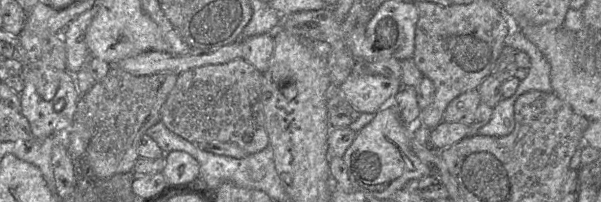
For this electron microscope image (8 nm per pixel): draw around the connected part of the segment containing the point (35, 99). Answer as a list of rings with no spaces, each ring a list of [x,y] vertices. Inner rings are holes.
[[[63,70],[60,75],[60,82],[55,96],[51,100],[44,100],[36,91],[32,81],[31,71],[22,72],[20,77],[24,81],[24,89],[20,93],[21,113],[28,120],[32,133],[35,138],[46,138],[54,132],[62,130],[73,125],[74,114],[76,112],[77,102],[81,96],[75,86],[75,76]]]

